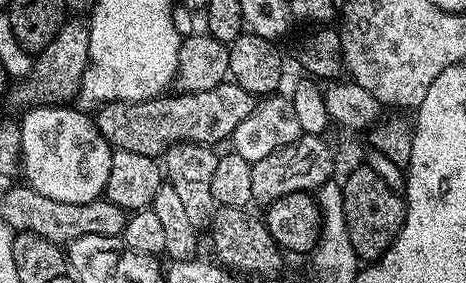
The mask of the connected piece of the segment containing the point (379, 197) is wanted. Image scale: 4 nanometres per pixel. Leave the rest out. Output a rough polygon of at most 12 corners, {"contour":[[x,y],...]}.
{"contour":[[366,166],[341,187],[360,261],[385,254],[401,230],[404,197]]}

